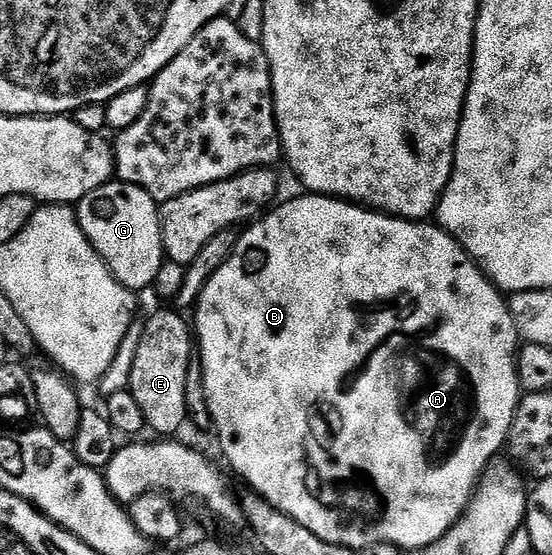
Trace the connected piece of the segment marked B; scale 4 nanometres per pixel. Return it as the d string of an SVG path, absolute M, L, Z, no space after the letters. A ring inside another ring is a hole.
M302 195L306 197L294 197L291 201L286 201L283 203L279 209L271 208L269 212L265 214L261 219L255 220L253 224L249 226L250 230L245 234L244 232L239 236L238 242L234 244L233 249L229 250L226 262L222 266L215 268L211 272L210 278L206 280L206 284L202 286L202 292L198 294L198 299L196 302L196 308L198 310L194 313L194 321L192 317L192 325L196 330L196 349L198 349L202 354L200 354L200 360L202 363L202 378L204 379L204 391L206 392L206 402L208 403L208 411L210 412L210 419L212 422L213 432L218 432L218 445L222 448L222 453L226 456L226 461L267 501L269 508L271 510L280 512L285 515L285 517L292 518L296 523L300 523L302 515L304 515L304 521L306 521L306 515L308 515L308 501L310 501L310 493L314 491L314 487L318 489L318 471L338 471L340 465L344 465L346 461L344 459L372 459L372 461L378 461L380 459L380 471L384 473L394 473L398 475L400 481L404 481L404 491L406 491L406 501L430 501L430 517L438 517L438 533L440 536L444 536L445 533L456 524L457 521L461 520L462 514L465 512L467 505L469 504L471 498L475 493L475 489L478 488L478 483L482 477L482 473L486 469L486 465L489 464L491 460L497 458L499 454L503 452L504 446L507 444L508 438L510 436L510 428L512 427L512 419L514 418L514 413L518 409L518 402L520 400L520 390L518 387L518 351L520 348L520 338L518 335L518 328L516 323L512 319L510 314L510 307L507 298L503 296L500 292L498 286L491 283L488 280L485 273L482 272L477 261L473 257L467 255L462 249L462 246L458 244L456 238L452 234L443 231L437 224L434 223L423 223L420 221L408 221L400 217L392 217L385 213L379 213L369 207L363 207L357 203L351 203L349 201L343 201L337 197L328 197L325 195ZM438 323L438 331L434 333L434 339L430 341L432 345L425 345L422 349L423 354L426 355L437 355L442 357L447 357L450 360L449 364L451 366L457 367L461 370L461 373L465 376L471 371L472 375L475 376L475 382L473 386L478 388L478 414L473 416L476 419L474 426L471 427L469 435L464 435L457 442L458 450L447 459L443 465L430 465L430 461L426 458L426 449L428 449L427 442L423 441L415 432L411 432L408 424L408 415L406 414L406 408L414 397L415 388L415 376L418 369L421 367L421 363L424 359L398 359L400 357L400 325L414 325L414 329L420 329L424 325L434 325Z

